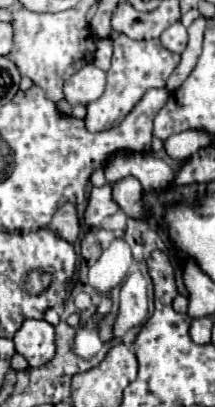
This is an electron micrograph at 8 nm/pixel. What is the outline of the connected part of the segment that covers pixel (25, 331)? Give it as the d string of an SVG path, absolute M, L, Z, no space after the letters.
M24 321L22 329L18 329L16 351L26 357L30 367L42 367L56 355L56 333L54 327L46 321Z

